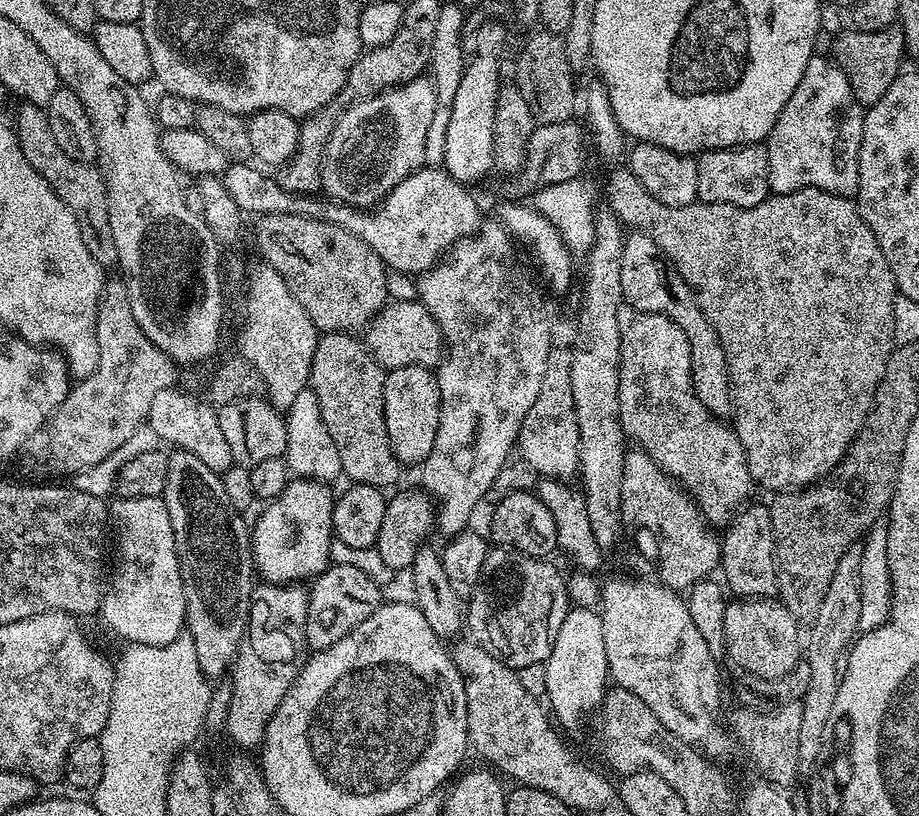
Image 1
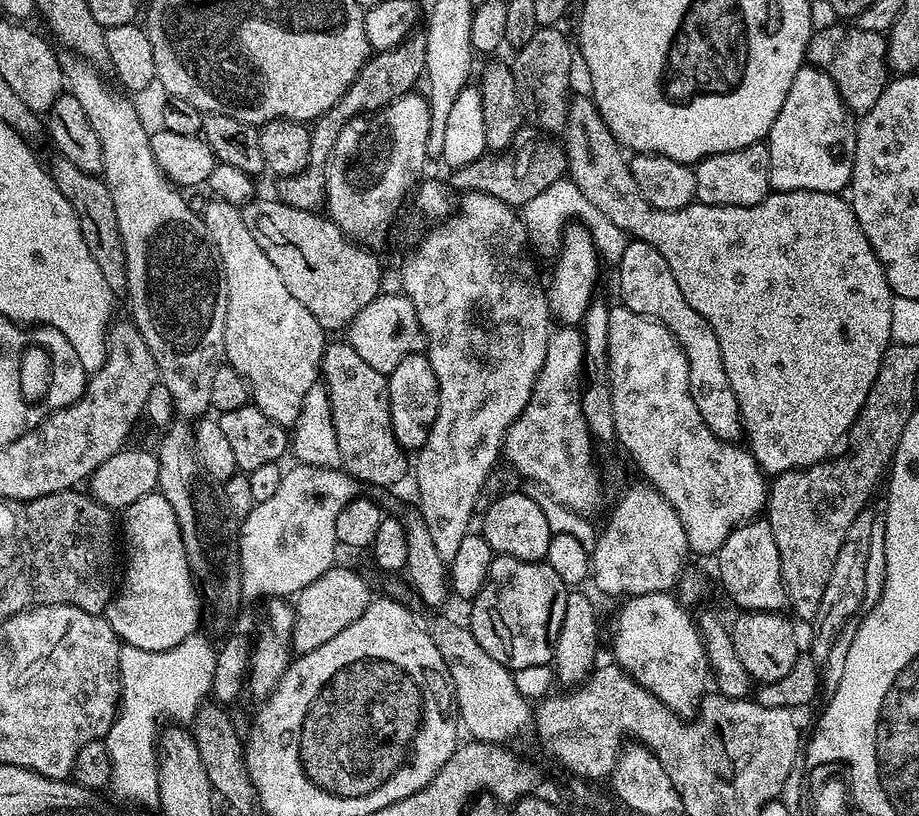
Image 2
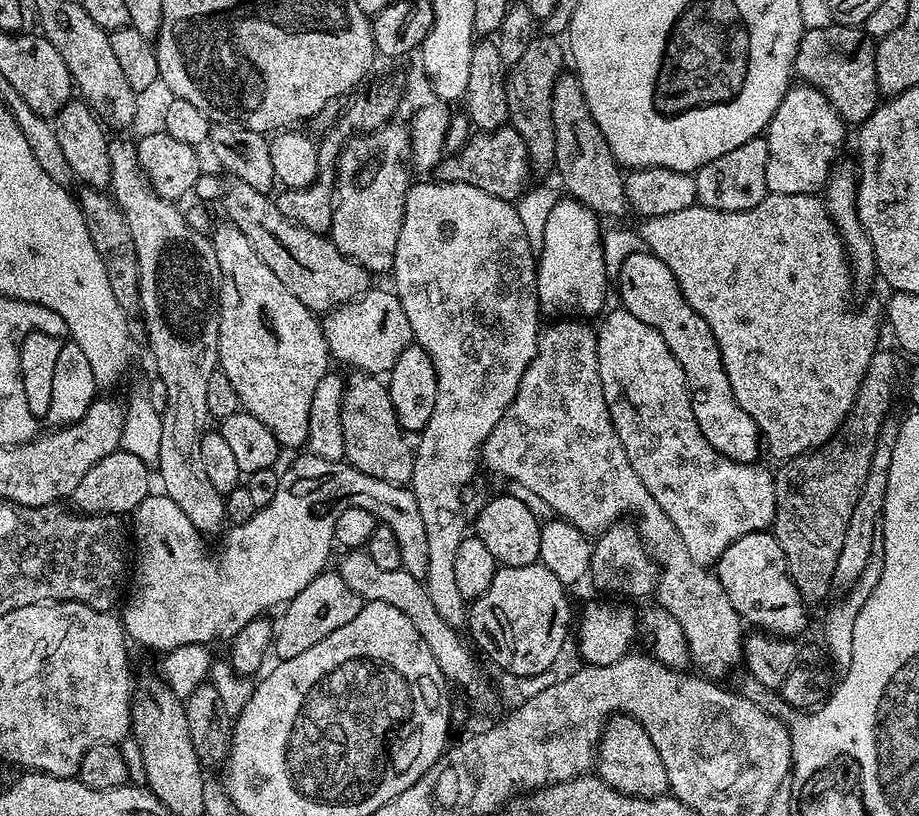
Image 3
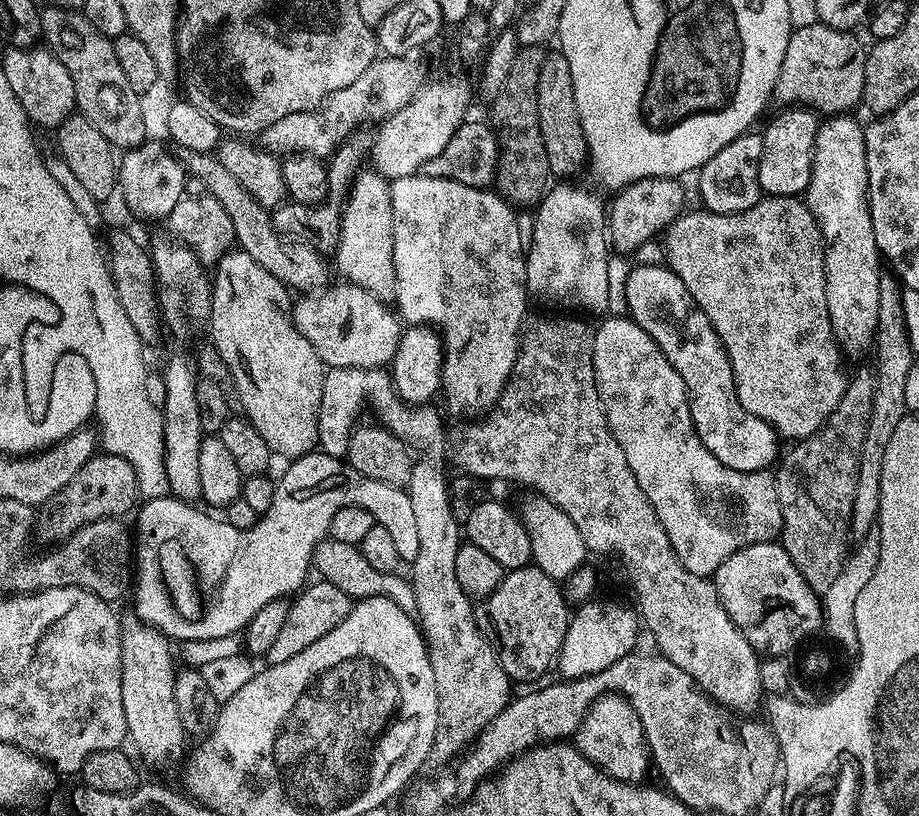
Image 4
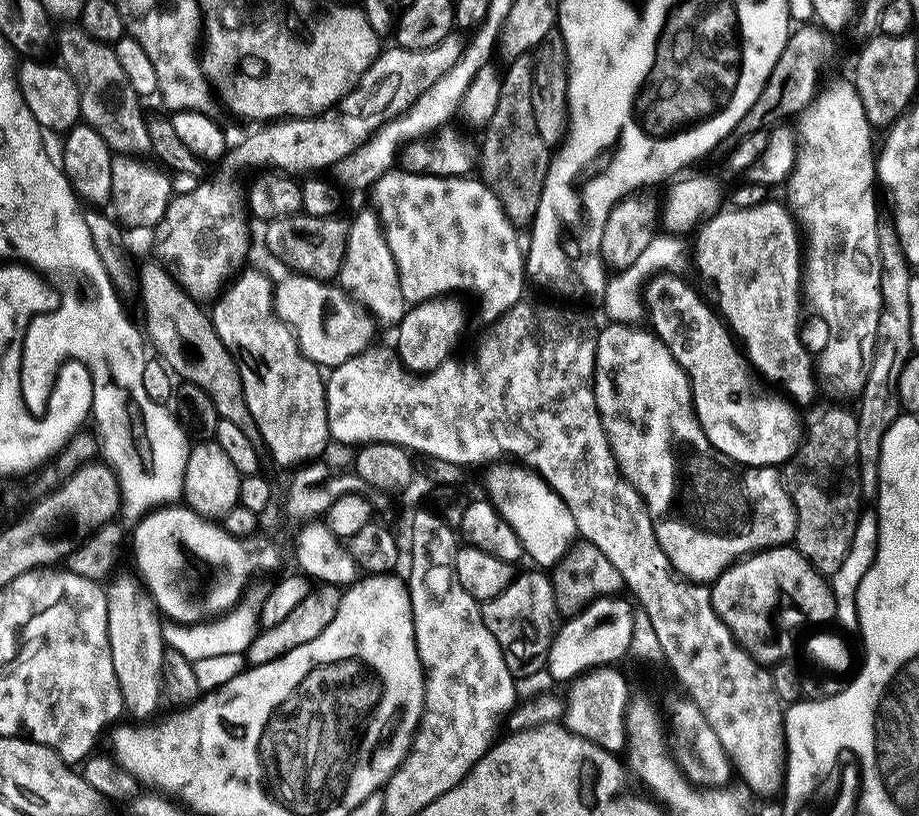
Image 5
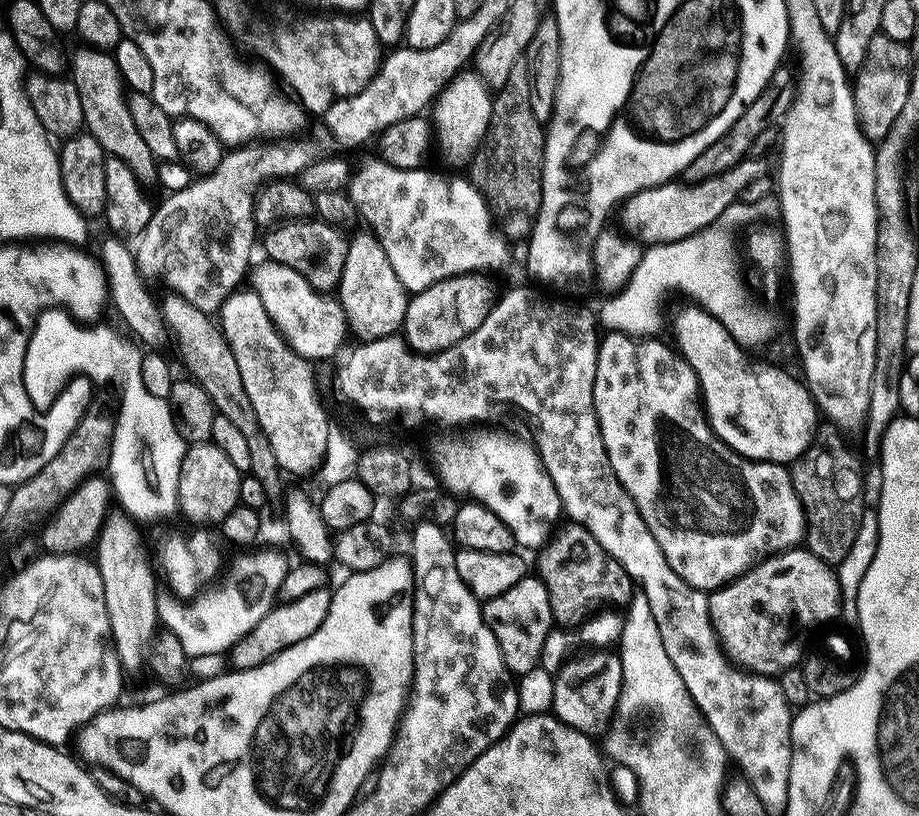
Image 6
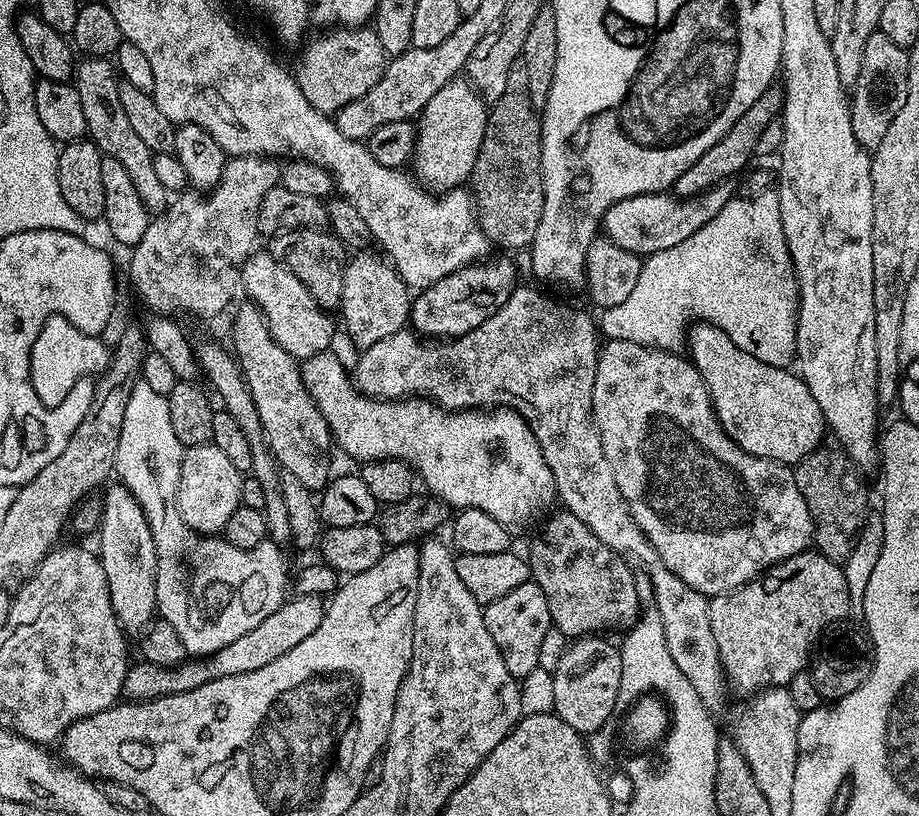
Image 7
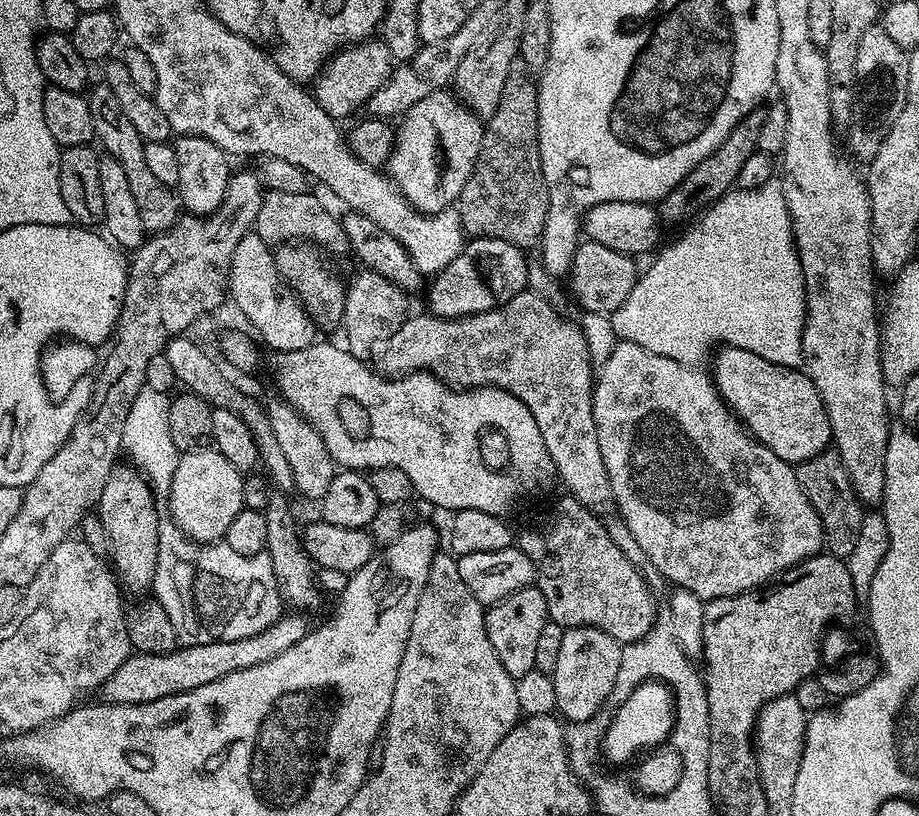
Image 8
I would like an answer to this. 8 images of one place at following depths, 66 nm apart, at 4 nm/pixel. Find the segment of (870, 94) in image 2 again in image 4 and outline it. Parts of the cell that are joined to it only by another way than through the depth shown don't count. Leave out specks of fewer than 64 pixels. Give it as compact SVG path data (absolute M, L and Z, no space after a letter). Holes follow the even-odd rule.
M804 22L804 24L795 29L792 35L789 36L788 41L786 42L786 54L782 54L782 66L778 70L778 76L776 81L772 86L772 95L771 99L773 101L777 100L780 103L780 106L796 106L799 105L801 102L808 102L804 100L824 100L827 96L832 96L832 104L835 108L835 111L844 112L847 111L851 104L859 105L861 103L862 97L864 95L864 66L863 63L858 59L856 60L856 40L852 37L853 33L851 31L845 30L843 28L831 28L830 26L826 26L825 24L821 24L819 22Z

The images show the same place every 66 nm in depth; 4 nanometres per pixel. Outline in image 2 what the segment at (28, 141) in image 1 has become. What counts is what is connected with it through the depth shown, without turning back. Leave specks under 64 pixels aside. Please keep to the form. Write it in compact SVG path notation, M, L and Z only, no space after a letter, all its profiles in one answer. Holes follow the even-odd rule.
M57 155L55 159L56 161L50 164L52 180L58 186L58 190L62 190L62 198L70 202L78 218L86 250L90 250L94 262L98 262L98 270L102 270L102 278L106 278L106 286L110 286L112 293L127 293L126 250L122 250L122 234L118 234L118 218L114 218L114 202L110 199L110 190L99 175L78 170L78 166L74 166L74 162L70 162L64 156Z

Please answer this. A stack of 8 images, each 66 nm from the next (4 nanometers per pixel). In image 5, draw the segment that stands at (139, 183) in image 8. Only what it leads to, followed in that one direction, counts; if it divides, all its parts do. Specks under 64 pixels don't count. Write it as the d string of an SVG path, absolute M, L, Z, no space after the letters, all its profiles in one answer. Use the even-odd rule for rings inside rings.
M64 26L55 37L55 47L60 47L59 63L74 78L80 99L80 118L89 124L108 143L116 154L151 153L148 120L140 113L141 97L126 82L126 73L118 63L116 49L111 44L98 42L79 26Z

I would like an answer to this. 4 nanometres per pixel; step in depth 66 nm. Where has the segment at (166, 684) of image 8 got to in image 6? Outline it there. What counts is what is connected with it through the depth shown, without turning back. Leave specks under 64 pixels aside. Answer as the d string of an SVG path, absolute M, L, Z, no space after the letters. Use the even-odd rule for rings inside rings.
M321 586L310 590L310 594L306 594L302 598L281 603L271 612L265 613L265 616L249 632L244 633L241 639L231 645L231 665L238 670L257 668L270 658L274 658L282 650L310 638L310 634L314 634L322 626L322 622L326 622L326 616L332 606L332 594L333 589L331 587Z

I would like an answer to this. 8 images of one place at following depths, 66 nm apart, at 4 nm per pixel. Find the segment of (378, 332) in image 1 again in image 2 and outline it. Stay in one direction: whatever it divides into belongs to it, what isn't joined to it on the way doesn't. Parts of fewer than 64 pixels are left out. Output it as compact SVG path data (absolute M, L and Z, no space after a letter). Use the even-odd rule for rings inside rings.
M381 294L374 298L368 306L362 306L356 317L349 322L346 329L346 343L358 350L358 355L365 362L370 362L374 370L385 374L394 370L402 358L411 352L423 353L426 348L424 331L418 322L418 314L414 310L414 302L406 295Z

